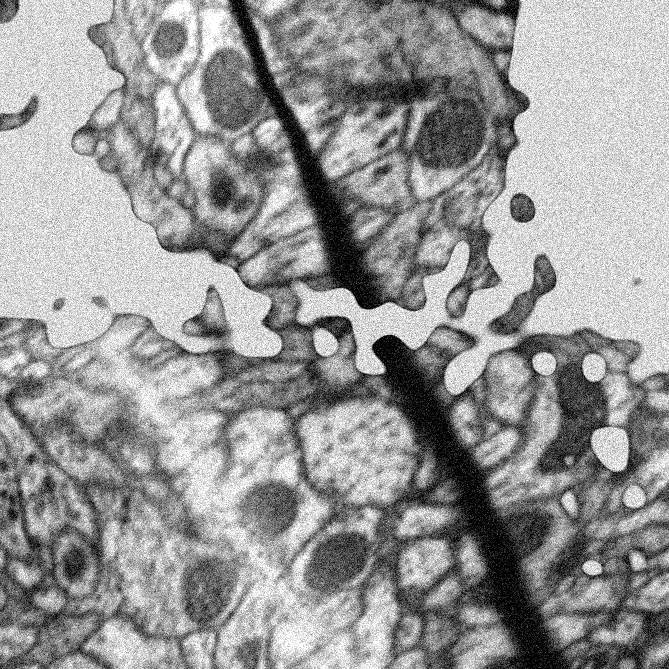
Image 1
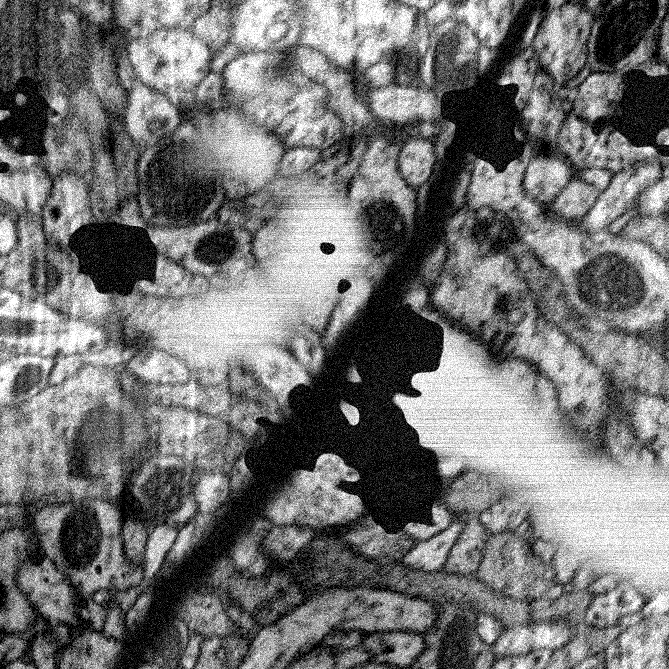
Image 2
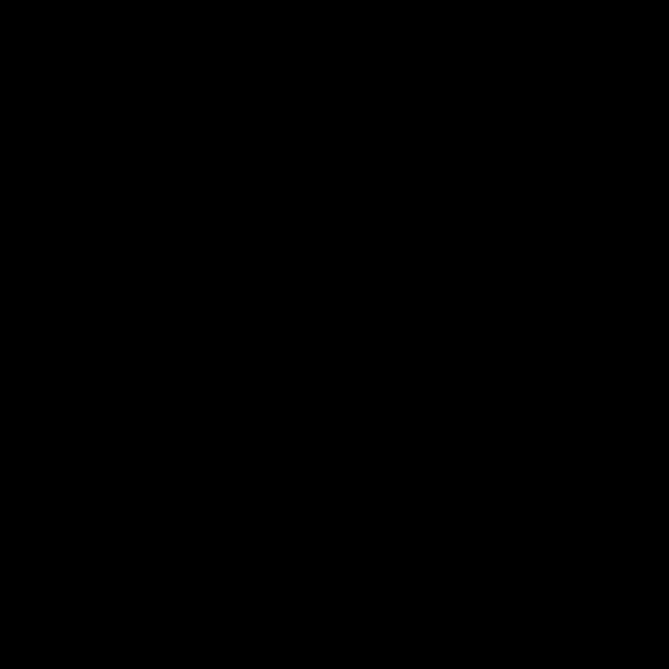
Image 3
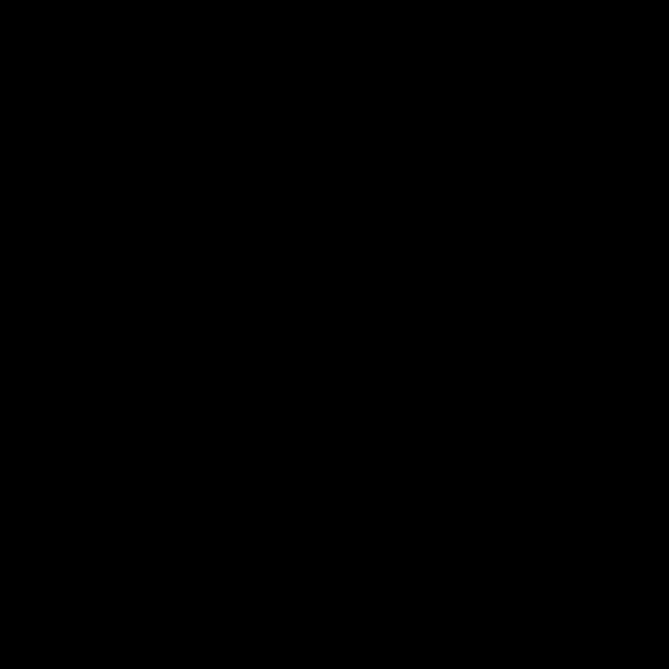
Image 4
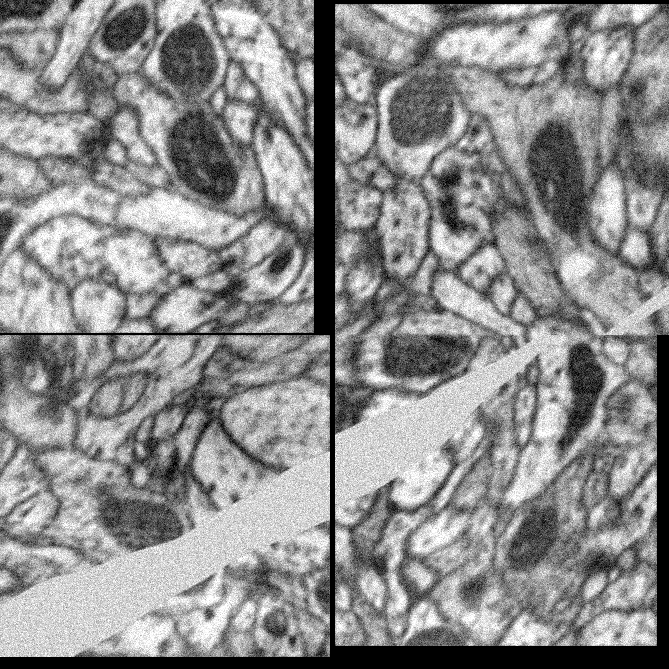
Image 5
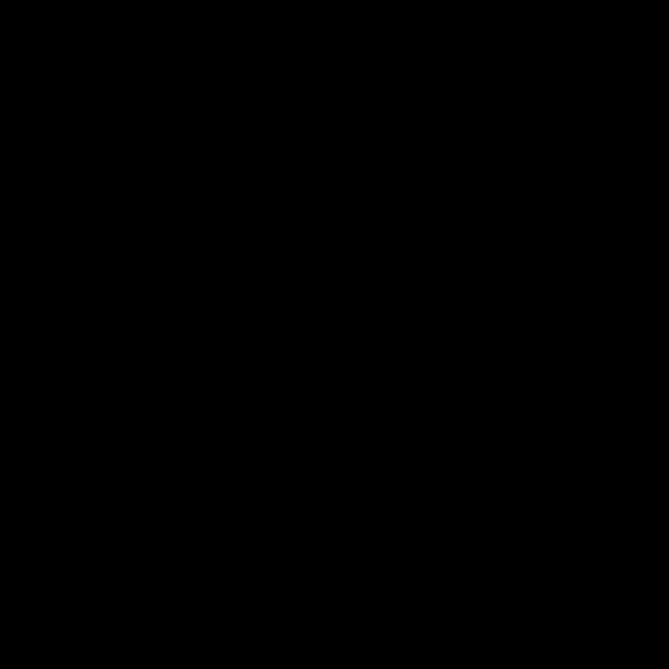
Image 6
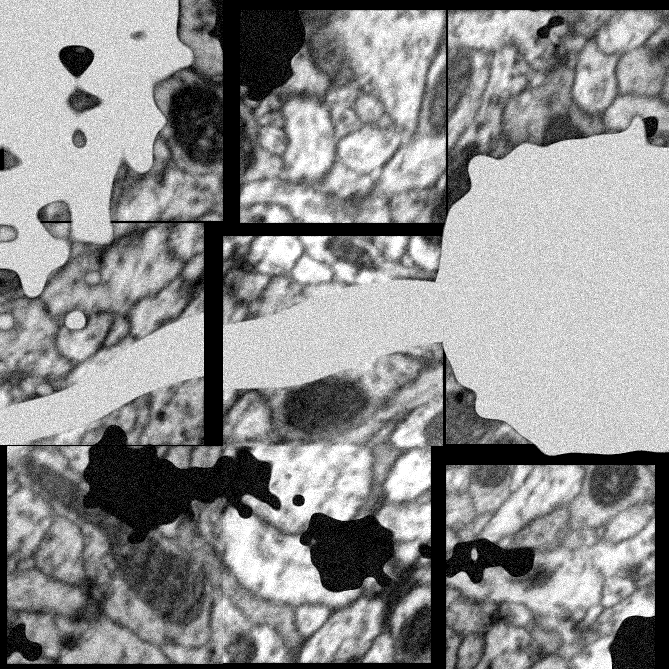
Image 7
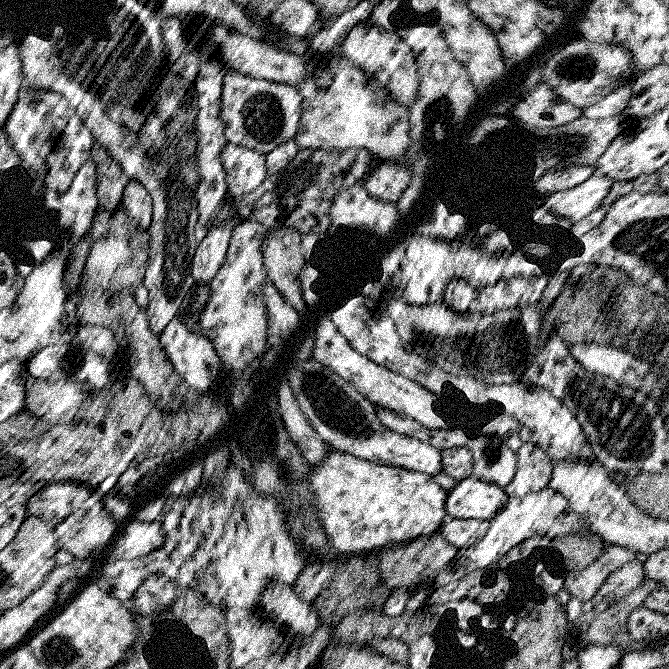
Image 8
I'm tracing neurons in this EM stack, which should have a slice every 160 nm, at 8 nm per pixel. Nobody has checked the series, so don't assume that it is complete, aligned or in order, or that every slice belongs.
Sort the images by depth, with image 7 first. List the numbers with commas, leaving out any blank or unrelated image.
7, 5, 1, 2, 8

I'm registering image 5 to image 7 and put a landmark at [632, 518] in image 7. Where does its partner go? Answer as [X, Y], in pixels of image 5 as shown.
[644, 451]

